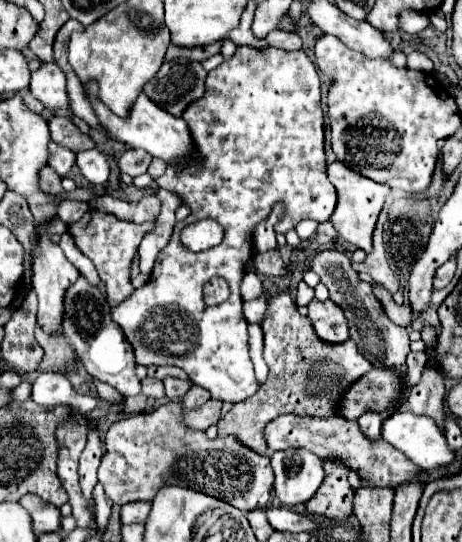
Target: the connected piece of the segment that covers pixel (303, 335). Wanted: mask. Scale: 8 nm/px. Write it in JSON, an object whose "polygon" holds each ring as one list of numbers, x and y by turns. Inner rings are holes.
{"polygon":[[288,291,270,299,262,321,262,329,264,329,264,361,270,367,270,375,266,383,262,383,252,397,234,403,232,409,218,421,218,435,232,433,244,445,250,445,254,451,264,451,264,433,262,433,264,425,276,419,278,415,294,413,294,415,310,415,310,417,326,417,326,419,338,417,338,403,344,397,344,393,352,387,352,383,356,383,362,375,374,369,374,365,358,353,358,347,354,345,352,339,348,339,346,343,320,341,320,337,314,333,314,325,300,315]]}

